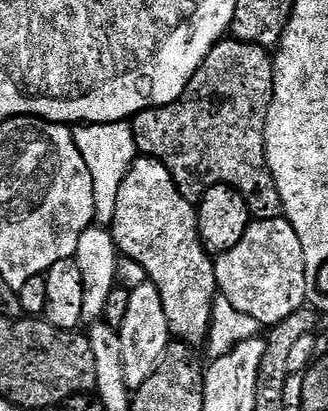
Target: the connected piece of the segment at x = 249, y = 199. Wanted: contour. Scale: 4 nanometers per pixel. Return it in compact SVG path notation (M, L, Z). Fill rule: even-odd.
M224 39L213 47L213 51L209 51L187 89L174 103L161 105L158 109L141 111L129 121L135 136L136 150L144 157L157 158L170 171L171 178L179 186L183 197L198 199L214 185L229 185L241 193L246 201L247 212L258 221L268 221L281 213L276 181L269 171L265 155L267 112L271 106L275 86L275 67L269 67L273 59L265 59L267 53L268 50L261 45ZM181 129L185 129L187 135L181 135ZM189 131L199 133L197 143L193 139L189 141ZM175 139L183 139L183 143L173 147Z

